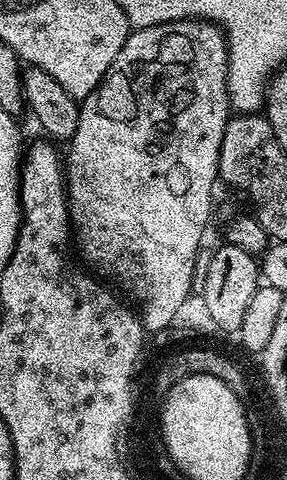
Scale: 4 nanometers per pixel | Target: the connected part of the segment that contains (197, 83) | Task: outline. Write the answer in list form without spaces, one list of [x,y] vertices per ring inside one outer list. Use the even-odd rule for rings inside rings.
[[[203,19],[171,21],[145,29],[132,29],[122,51],[118,51],[118,59],[110,63],[98,88],[90,91],[90,95],[79,102],[79,107],[78,131],[74,131],[67,146],[68,153],[66,149],[66,192],[70,221],[74,226],[75,248],[81,258],[84,256],[97,269],[97,274],[105,273],[108,277],[117,277],[121,287],[136,300],[135,308],[138,310],[141,325],[149,334],[160,333],[171,321],[173,323],[177,320],[182,303],[194,293],[195,257],[205,240],[204,232],[207,231],[208,220],[212,217],[212,188],[218,185],[222,135],[230,120],[228,39],[224,36],[224,30]]]

